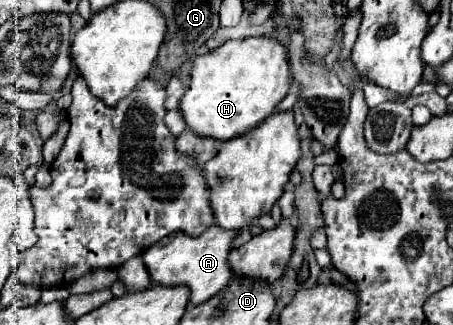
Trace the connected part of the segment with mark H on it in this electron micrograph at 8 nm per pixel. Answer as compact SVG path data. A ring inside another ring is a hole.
M269 36L229 40L223 46L195 58L191 82L181 98L179 110L195 134L229 140L245 134L271 116L277 104L289 94L289 88L291 74L287 48L279 40Z

